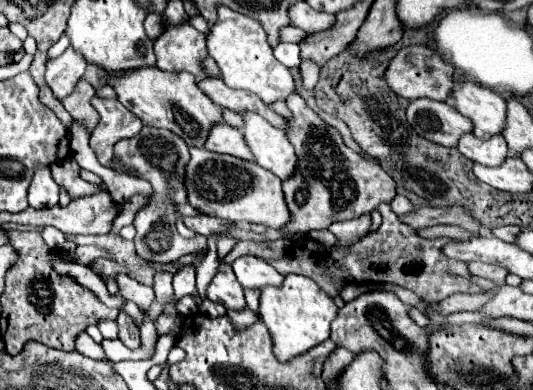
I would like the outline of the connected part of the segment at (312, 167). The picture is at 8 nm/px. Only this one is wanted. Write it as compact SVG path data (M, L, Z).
M296 92L286 100L292 116L286 118L286 136L296 148L296 168L294 174L284 180L286 204L292 212L292 220L286 224L284 232L310 232L328 228L332 222L342 218L358 218L360 214L372 212L378 204L390 202L396 196L396 182L388 172L376 164L368 164L360 154L350 150L342 134L328 126Z

